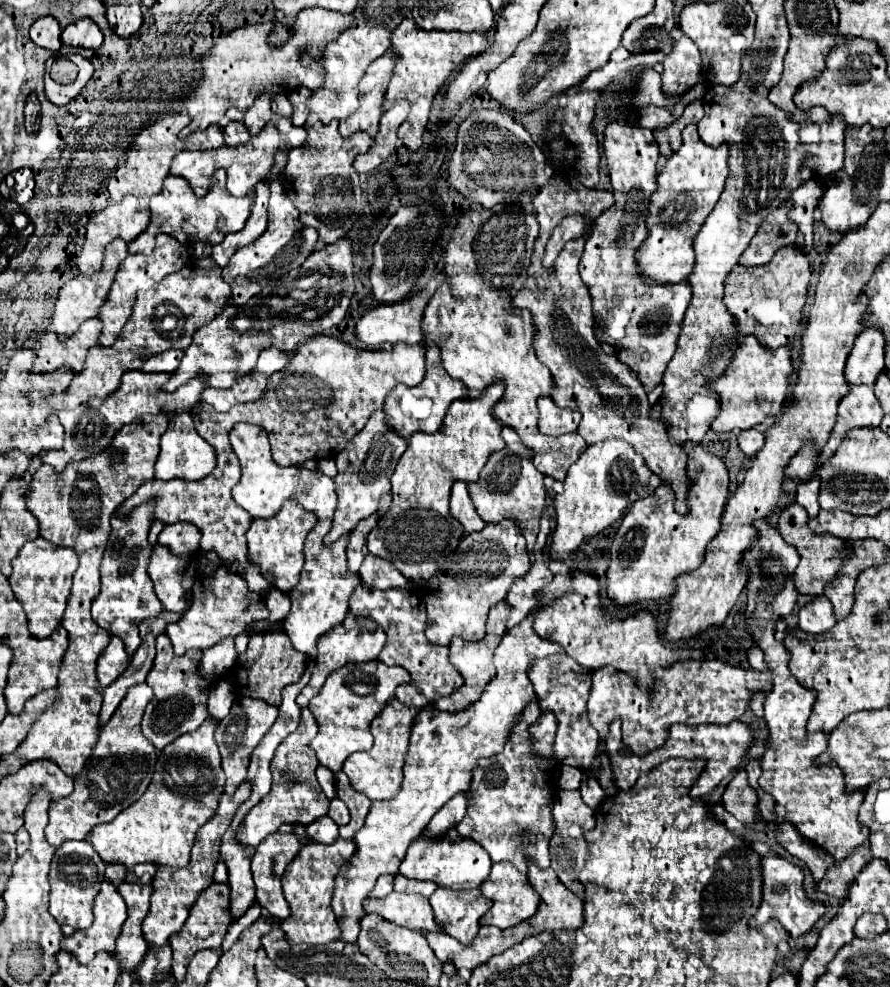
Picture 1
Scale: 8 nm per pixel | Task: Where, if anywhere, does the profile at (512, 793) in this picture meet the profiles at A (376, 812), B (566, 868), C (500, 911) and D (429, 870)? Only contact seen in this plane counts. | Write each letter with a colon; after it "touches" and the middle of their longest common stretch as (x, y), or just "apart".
A: touches (504, 744)
B: touches (554, 830)
C: touches (512, 865)
D: touches (475, 841)

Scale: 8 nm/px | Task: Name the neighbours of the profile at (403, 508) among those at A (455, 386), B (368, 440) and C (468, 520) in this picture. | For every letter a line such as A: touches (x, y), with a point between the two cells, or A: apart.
A: touches (442, 420)
B: touches (396, 466)
C: touches (449, 505)

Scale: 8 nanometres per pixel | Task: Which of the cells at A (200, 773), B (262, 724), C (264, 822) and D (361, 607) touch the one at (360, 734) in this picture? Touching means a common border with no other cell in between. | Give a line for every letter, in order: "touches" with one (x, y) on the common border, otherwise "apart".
A: apart
B: apart
C: touches (315, 735)
D: touches (402, 667)

